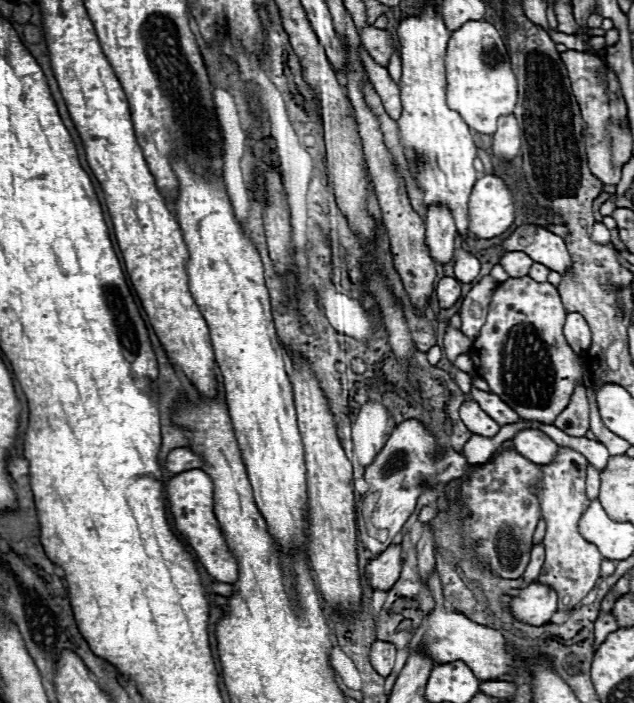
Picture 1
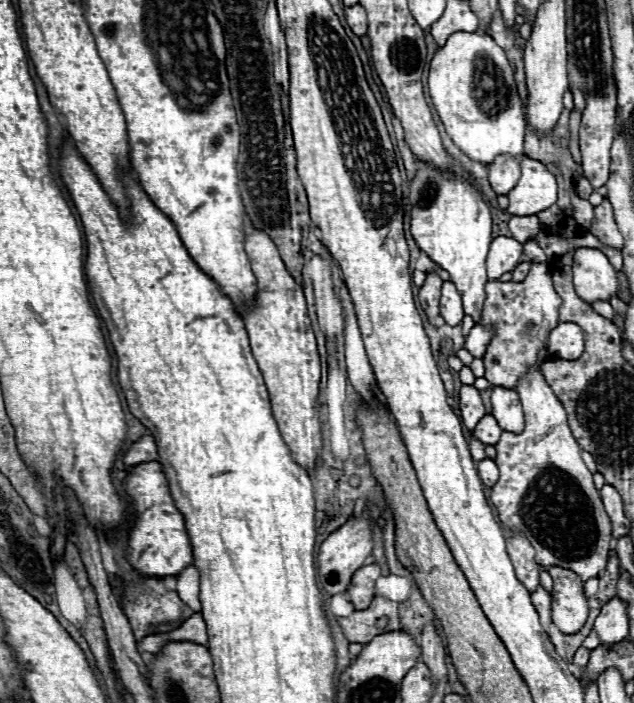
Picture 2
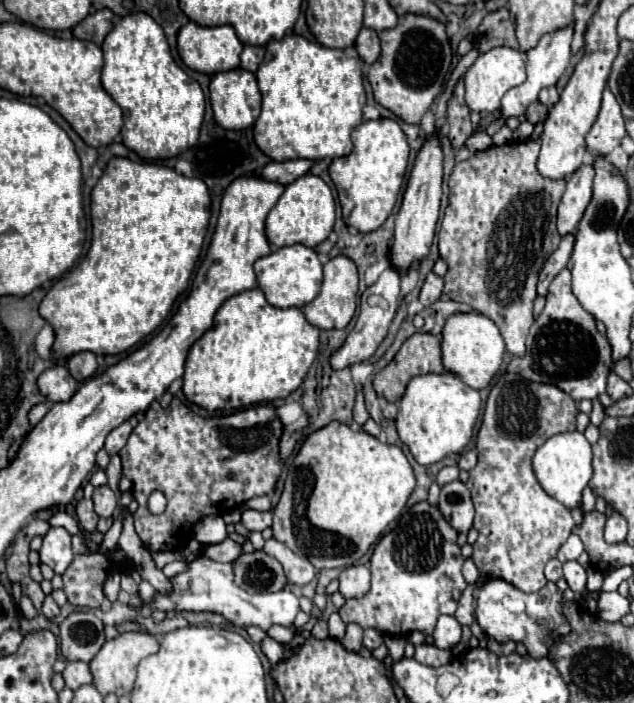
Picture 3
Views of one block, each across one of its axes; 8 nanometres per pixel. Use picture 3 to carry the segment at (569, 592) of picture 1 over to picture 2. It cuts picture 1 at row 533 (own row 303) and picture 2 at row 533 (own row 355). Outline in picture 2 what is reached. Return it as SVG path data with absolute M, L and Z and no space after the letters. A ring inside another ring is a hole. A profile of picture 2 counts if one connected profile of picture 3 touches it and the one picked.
M530 370L516 386L516 392L520 394L520 402L524 406L526 416L526 428L522 434L502 432L498 444L496 444L496 464L500 468L500 476L496 484L492 486L492 504L498 508L500 520L504 526L508 526L512 532L524 532L526 538L536 548L536 562L544 568L560 566L566 570L572 570L580 576L582 582L588 578L596 578L608 562L608 550L612 542L612 526L610 518L602 506L602 500L598 496L598 490L594 488L592 474L588 472L586 464L580 456L580 446L574 440L568 422L566 412L560 404L560 400L554 396L552 388L546 384L540 370Z

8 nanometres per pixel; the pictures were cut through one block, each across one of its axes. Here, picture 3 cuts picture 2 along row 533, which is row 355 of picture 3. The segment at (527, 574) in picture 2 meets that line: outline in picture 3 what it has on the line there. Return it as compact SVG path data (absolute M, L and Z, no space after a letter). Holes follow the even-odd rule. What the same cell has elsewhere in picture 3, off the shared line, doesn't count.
M512 140L504 146L490 146L482 152L476 152L464 162L454 166L450 176L450 204L442 218L440 228L440 256L448 264L444 276L444 294L456 302L464 302L490 318L506 342L510 354L522 356L526 346L528 330L534 322L534 298L538 274L546 258L558 248L560 234L556 230L556 208L564 194L566 180L544 178L538 168L540 140Z

